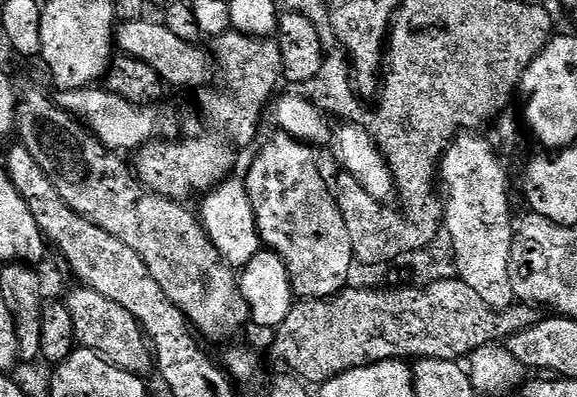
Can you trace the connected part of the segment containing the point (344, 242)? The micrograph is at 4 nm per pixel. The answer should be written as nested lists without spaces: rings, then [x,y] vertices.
[[[277,132],[274,135],[274,138],[260,143],[261,151],[254,156],[249,171],[243,175],[247,196],[255,212],[257,231],[262,243],[285,262],[293,293],[298,299],[331,298],[350,285],[349,273],[355,267],[351,236],[347,236],[347,224],[343,224],[343,216],[337,207],[330,183],[328,186],[321,179],[321,170],[317,167],[316,156],[313,155],[314,147],[297,141],[289,134]]]

